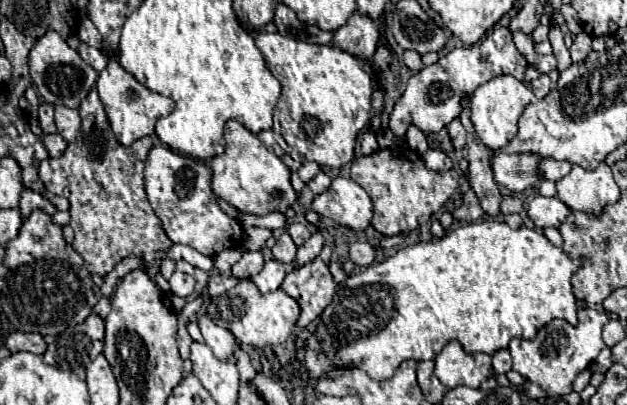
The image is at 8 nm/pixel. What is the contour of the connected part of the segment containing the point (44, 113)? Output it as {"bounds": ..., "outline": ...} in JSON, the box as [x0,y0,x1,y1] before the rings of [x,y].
{"bounds":[39,103,57,135],"outline":[[[49,103],[39,105],[39,123],[41,123],[43,135],[57,133],[57,129],[55,129],[55,121],[53,121],[53,105],[49,105]]]}

